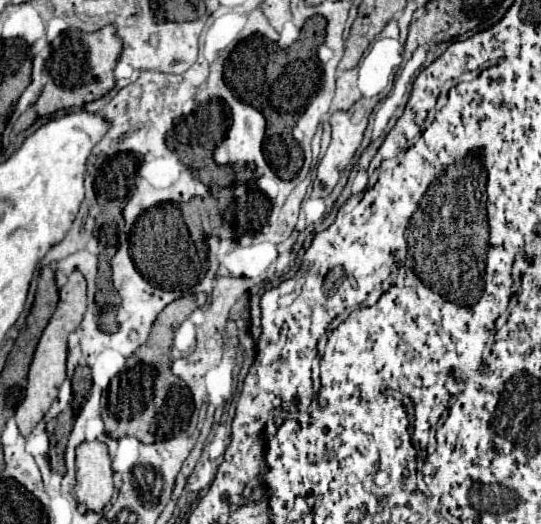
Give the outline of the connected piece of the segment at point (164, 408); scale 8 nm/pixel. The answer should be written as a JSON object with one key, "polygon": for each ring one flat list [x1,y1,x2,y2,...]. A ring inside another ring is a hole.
{"polygon":[[180,297,160,313,156,325,152,325,152,333,148,341,134,351,134,355,126,361,124,375,120,375,120,389,118,389,118,403,106,403,102,411,102,419,106,423,106,433,110,437,124,437,132,435,142,443,156,443,162,439,170,439,186,431,188,421,194,411,192,393,182,379,178,379,170,371,170,347,176,327,196,309,196,297]]}

